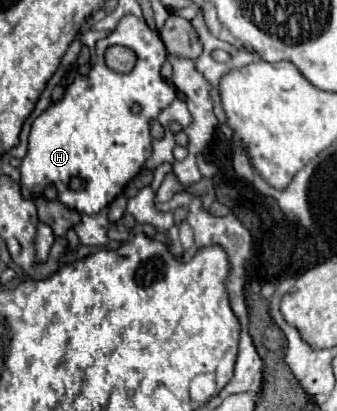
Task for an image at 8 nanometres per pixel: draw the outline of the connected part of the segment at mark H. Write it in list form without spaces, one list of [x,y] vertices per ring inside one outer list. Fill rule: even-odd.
[[[123,16],[117,24],[117,30],[111,32],[107,38],[97,42],[97,64],[91,66],[89,74],[81,74],[75,78],[71,86],[67,86],[65,96],[59,102],[53,102],[45,112],[41,112],[29,132],[29,146],[27,156],[21,162],[21,194],[23,198],[33,198],[49,184],[57,188],[57,200],[67,206],[69,210],[77,210],[79,214],[97,214],[107,204],[111,204],[121,190],[127,186],[129,180],[137,176],[145,160],[151,156],[151,134],[149,134],[149,120],[157,118],[157,114],[167,108],[175,100],[175,88],[161,78],[161,66],[167,60],[165,46],[161,38],[149,30],[149,26],[135,18],[135,16]],[[109,46],[127,46],[135,52],[137,64],[129,74],[117,74],[111,68],[107,68],[103,54]],[[133,104],[141,106],[139,114],[133,114]],[[73,176],[79,176],[85,184],[81,190],[71,190],[69,180]]]

